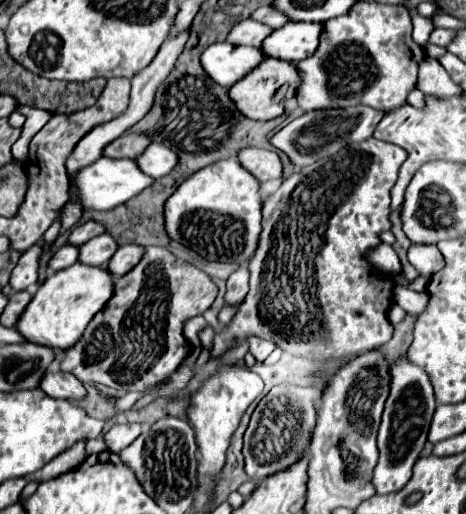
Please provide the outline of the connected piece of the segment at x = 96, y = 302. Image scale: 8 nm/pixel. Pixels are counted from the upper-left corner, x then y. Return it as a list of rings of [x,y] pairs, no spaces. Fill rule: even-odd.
[[[78,262],[70,268],[58,270],[34,294],[32,302],[20,316],[20,322],[16,328],[26,336],[28,342],[52,346],[60,350],[70,348],[72,344],[80,340],[92,316],[96,316],[96,312],[100,312],[100,308],[108,304],[114,292],[114,280],[116,276],[108,272],[108,268],[104,266],[88,266],[88,264]]]

